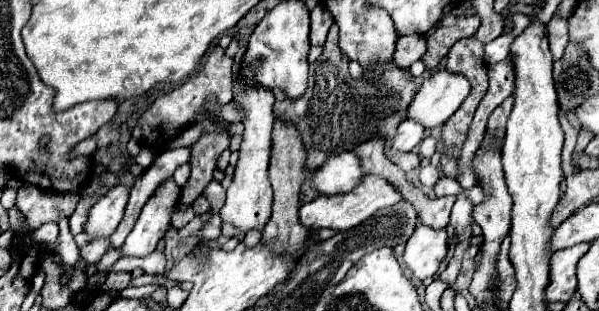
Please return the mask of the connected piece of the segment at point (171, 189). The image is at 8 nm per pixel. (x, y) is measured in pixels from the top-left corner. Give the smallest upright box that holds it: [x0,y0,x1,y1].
[121,178,179,258]

